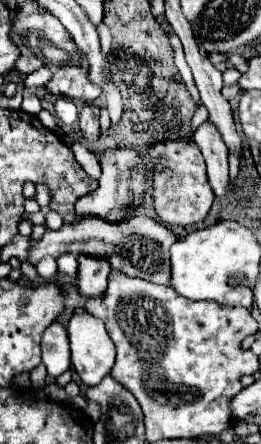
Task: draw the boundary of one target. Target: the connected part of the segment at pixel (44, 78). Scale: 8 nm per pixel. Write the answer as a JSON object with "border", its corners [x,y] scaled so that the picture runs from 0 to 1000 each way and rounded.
{"border":[[[153,153],[153,158],[123,162],[115,171],[100,171],[92,194],[100,194],[100,198],[153,198],[153,194],[176,194],[192,176],[199,176],[192,153]]]}

